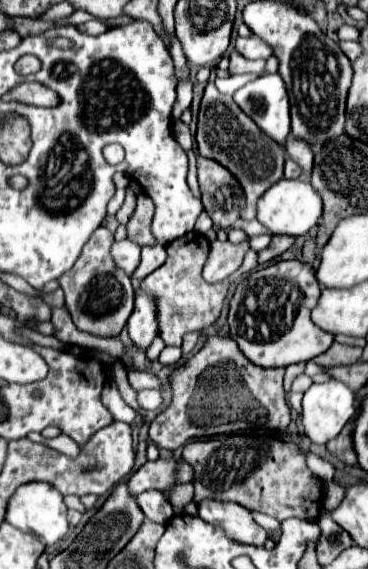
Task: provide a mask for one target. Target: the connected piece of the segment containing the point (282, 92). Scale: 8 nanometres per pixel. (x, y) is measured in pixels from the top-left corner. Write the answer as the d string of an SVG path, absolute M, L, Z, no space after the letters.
M261 75L235 91L235 103L277 143L285 143L291 131L289 95L283 79L275 75Z

